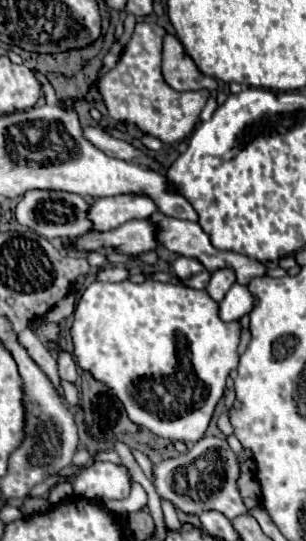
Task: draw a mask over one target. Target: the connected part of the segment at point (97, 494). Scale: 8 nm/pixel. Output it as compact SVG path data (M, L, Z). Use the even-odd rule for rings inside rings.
M95 462L79 472L73 482L73 490L85 500L107 502L127 498L129 484L131 476L125 466L117 466L111 462Z

